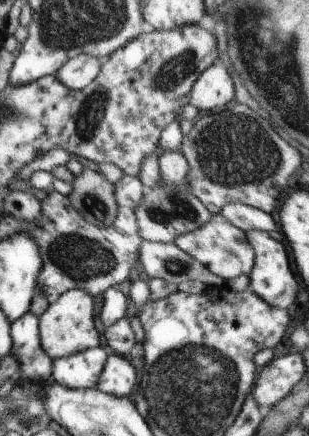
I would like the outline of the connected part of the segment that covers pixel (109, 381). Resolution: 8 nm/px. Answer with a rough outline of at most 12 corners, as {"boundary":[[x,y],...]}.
{"boundary":[[106,357],[95,387],[115,397],[131,397],[132,364]]}

